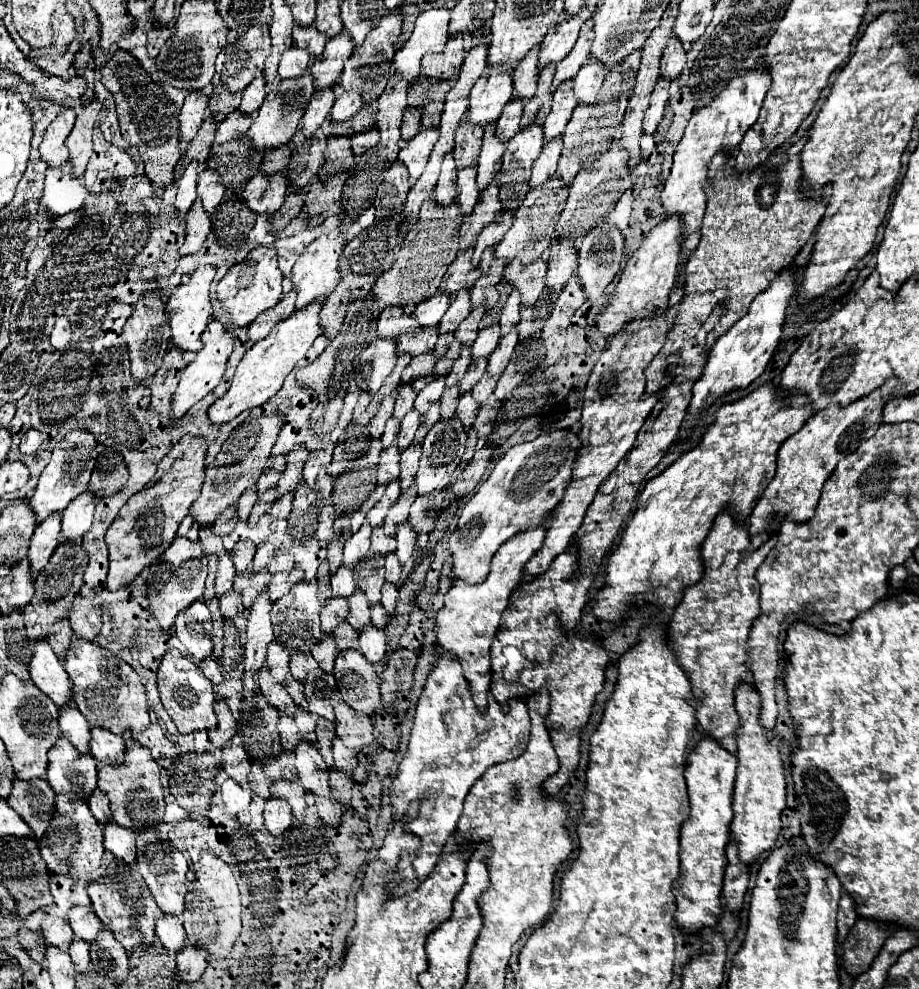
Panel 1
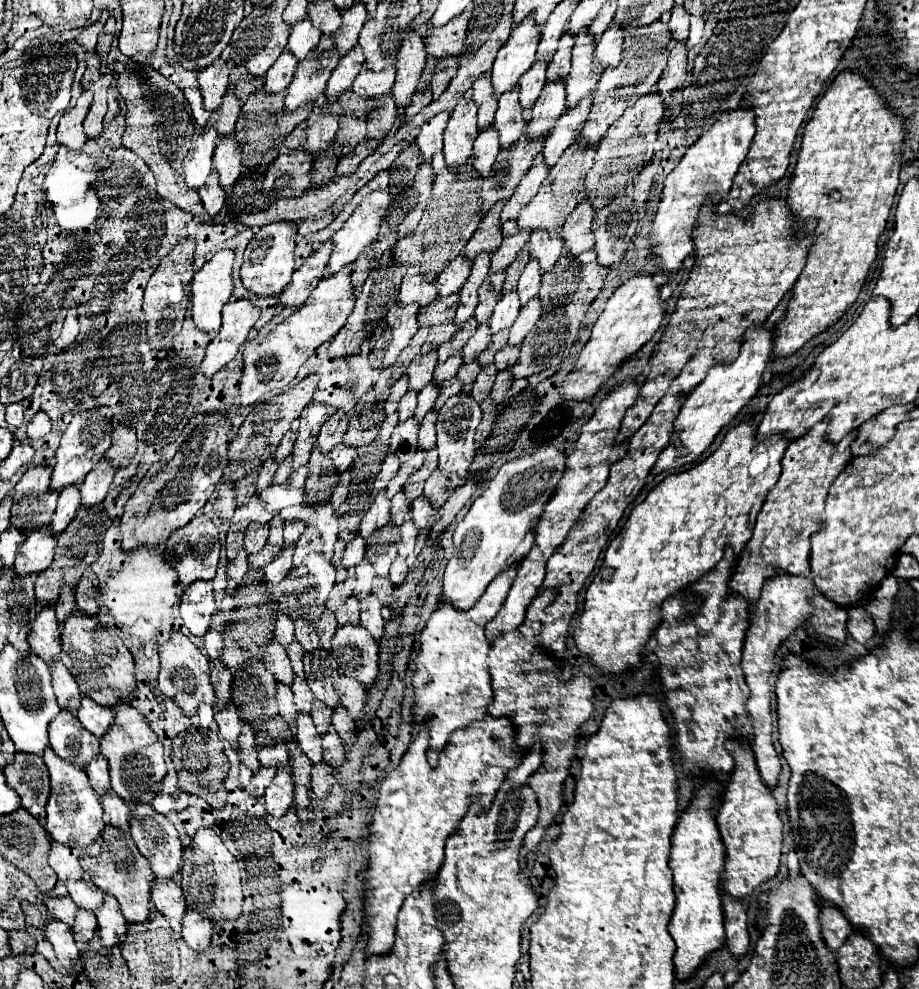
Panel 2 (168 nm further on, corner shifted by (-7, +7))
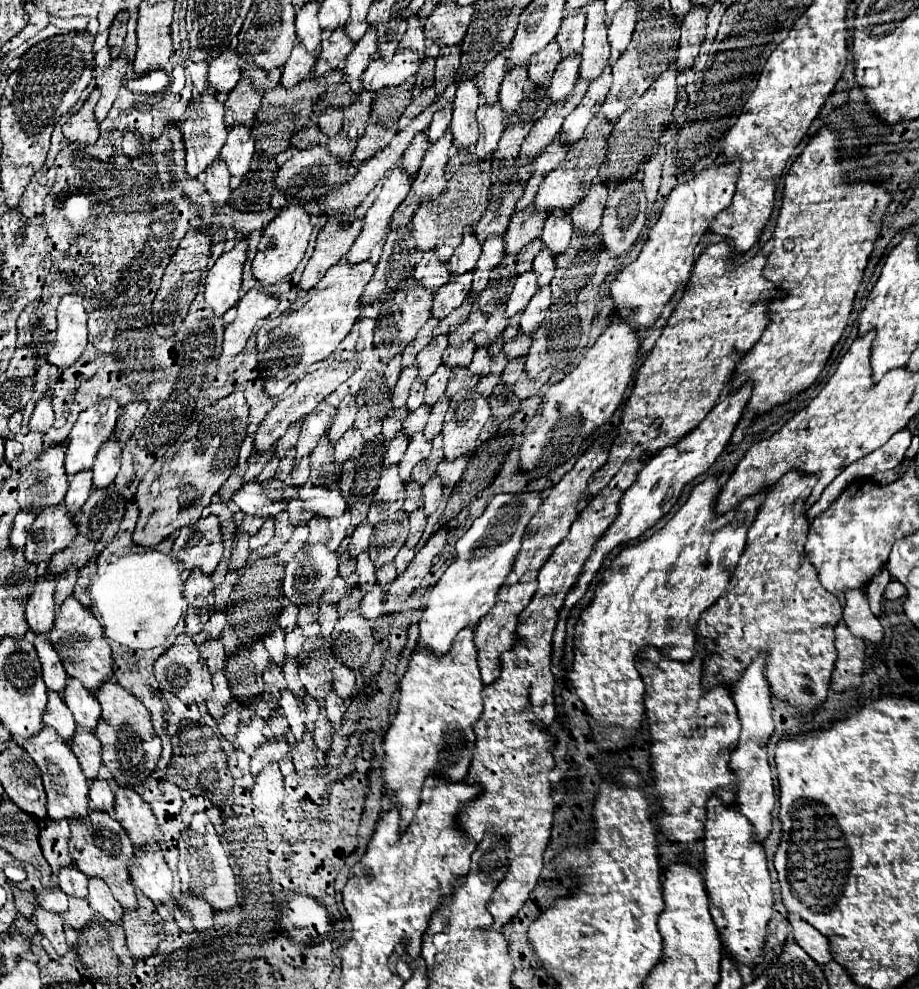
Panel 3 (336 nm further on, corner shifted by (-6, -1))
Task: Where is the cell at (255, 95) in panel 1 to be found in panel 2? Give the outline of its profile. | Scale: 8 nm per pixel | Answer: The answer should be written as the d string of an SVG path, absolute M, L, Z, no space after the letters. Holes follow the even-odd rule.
M282 52L280 58L276 60L276 64L268 70L266 74L266 82L264 82L264 92L280 92L284 88L288 88L294 72L296 72L296 56L292 56L292 52Z

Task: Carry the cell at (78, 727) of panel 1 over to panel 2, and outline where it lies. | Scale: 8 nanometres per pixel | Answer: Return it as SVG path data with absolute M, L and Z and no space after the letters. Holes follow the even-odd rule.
M56 660L50 664L50 674L52 674L52 688L54 688L60 708L76 712L80 708L80 692L78 692L78 684L72 678L72 674L68 672L68 668L64 668L64 664L60 660Z

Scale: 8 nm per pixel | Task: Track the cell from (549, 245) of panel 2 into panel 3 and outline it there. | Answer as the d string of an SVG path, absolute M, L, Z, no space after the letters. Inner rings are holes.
M551 212L551 216L547 216L545 220L545 228L541 234L543 246L549 248L555 256L559 256L569 246L571 236L573 236L573 228L569 216L559 216L559 212Z

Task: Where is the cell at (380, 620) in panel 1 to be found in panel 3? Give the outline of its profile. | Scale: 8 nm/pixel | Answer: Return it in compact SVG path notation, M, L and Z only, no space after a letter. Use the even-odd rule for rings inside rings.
M385 564L385 566L381 566L381 568L377 570L377 584L379 584L383 590L387 590L387 588L393 584L395 578L397 578L397 572L395 572L395 566L393 566L393 564Z

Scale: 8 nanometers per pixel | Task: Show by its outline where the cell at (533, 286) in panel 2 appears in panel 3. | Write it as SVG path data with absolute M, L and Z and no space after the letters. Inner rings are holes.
M543 248L533 260L533 270L535 270L539 288L549 286L549 282L553 278L553 270L555 270L555 256L551 256L551 252L547 252L547 248Z

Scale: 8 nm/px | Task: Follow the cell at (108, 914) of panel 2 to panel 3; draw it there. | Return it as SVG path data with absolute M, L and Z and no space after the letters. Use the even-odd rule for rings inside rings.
M89 878L89 898L87 898L87 902L97 914L101 914L111 924L119 924L121 922L123 908L121 908L119 902L115 902L111 890L107 888L107 884L103 880Z

